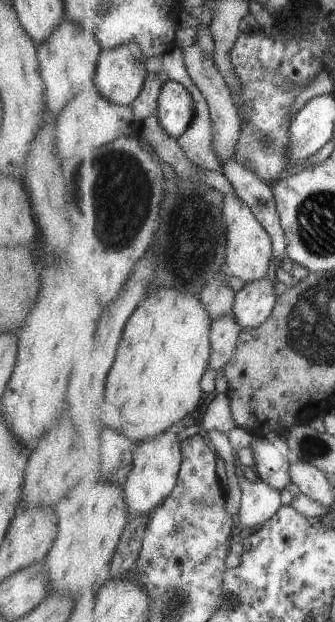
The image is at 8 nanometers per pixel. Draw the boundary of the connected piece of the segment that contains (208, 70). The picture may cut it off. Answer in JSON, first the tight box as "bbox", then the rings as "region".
{"bbox":[184,44,242,158],"region":[[[198,44],[186,47],[184,49],[184,60],[192,80],[203,92],[208,104],[210,105],[210,114],[212,117],[214,131],[214,151],[221,158],[230,158],[236,154],[237,144],[240,141],[242,130],[242,117],[240,109],[234,100],[234,93],[228,84],[226,77],[221,73],[214,60],[214,54],[207,54]]]}

